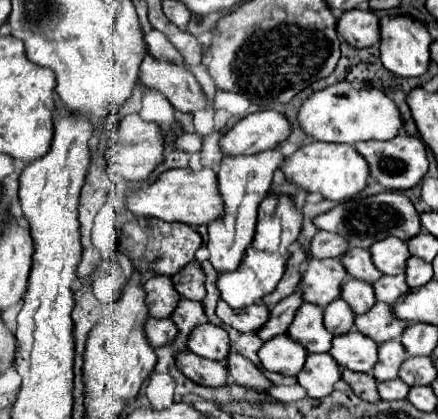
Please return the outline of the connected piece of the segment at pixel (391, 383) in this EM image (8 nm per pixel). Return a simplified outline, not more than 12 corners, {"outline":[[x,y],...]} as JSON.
{"outline":[[401,378],[379,382],[383,400],[405,400],[411,386]]}

